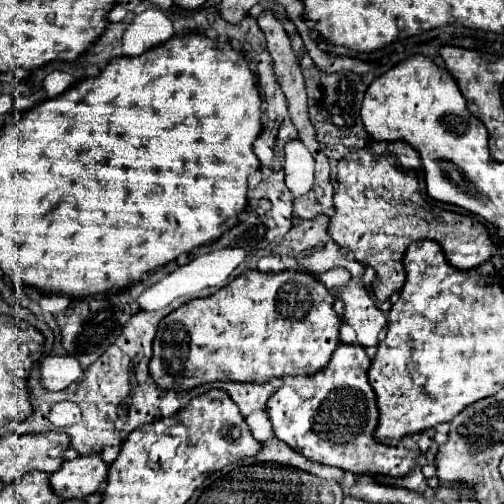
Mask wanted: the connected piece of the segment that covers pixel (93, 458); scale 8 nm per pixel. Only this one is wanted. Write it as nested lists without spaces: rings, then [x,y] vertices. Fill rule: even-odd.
[[[98,454],[78,456],[70,462],[64,462],[60,470],[50,474],[50,484],[58,496],[70,500],[84,500],[86,496],[98,492],[98,488],[108,478],[108,462]]]

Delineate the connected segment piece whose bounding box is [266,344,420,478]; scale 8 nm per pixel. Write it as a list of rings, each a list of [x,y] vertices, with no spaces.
[[[340,344],[334,352],[332,362],[328,362],[326,370],[320,370],[314,376],[284,376],[282,388],[278,388],[270,402],[266,404],[266,410],[270,414],[274,434],[278,440],[286,442],[292,450],[300,452],[312,462],[336,466],[352,474],[362,476],[390,476],[390,478],[404,478],[420,458],[420,448],[412,448],[410,456],[396,456],[396,448],[386,446],[376,440],[374,430],[378,424],[378,406],[376,406],[376,392],[368,382],[368,370],[372,360],[366,354],[366,348],[360,344]]]

